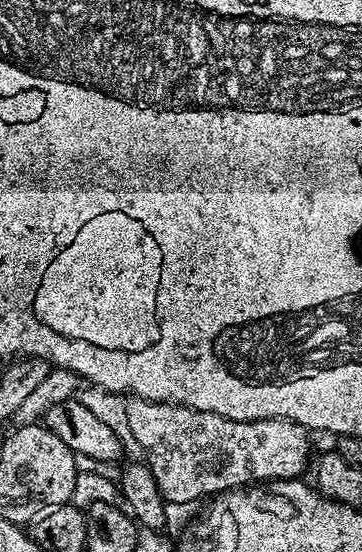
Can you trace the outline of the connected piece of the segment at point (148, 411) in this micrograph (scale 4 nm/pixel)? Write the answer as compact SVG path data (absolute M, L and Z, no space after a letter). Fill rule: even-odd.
M131 396L126 403L133 438L138 450L140 449L147 455L145 463L150 468L164 501L185 503L191 506L195 504L194 500L199 500L202 496L214 498L220 492L230 492L232 488L251 486L256 482L266 482L268 480L293 480L302 477L304 475L302 472L307 468L307 455L311 452L311 444L307 441L309 432L308 429L293 423L292 420L230 420L221 414L213 414L205 410L195 410L184 404L162 404L159 400L143 400L140 396Z

